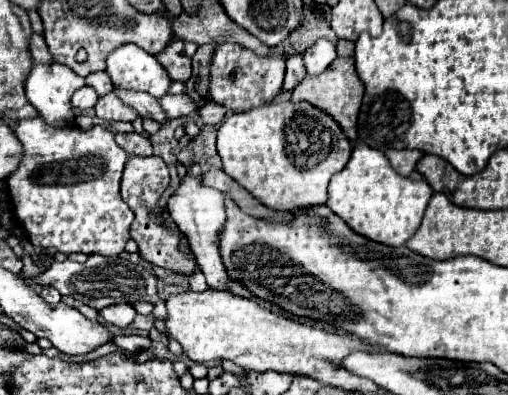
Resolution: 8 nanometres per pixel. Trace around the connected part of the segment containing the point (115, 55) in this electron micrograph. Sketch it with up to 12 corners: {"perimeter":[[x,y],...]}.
{"perimeter":[[134,44],[108,54],[120,88],[156,98],[172,84],[162,64]]}

